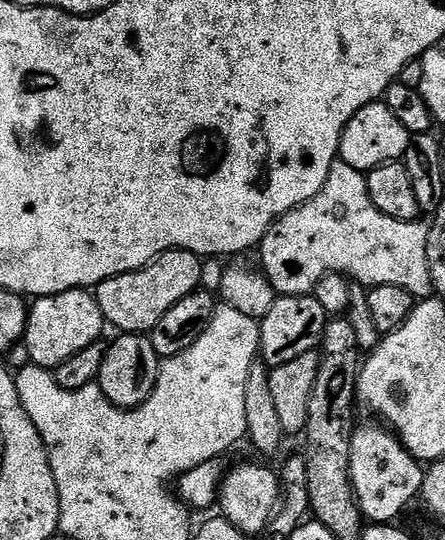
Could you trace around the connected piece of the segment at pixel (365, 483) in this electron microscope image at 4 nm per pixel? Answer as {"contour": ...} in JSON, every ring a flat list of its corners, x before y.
{"contour":[[358,425,353,432,351,440,351,456,349,457,349,480,353,484,353,497,357,500,357,507,361,510,361,517,369,524,393,524,397,517,408,508,412,502,418,501,423,488,423,476,426,467,411,456,411,452,405,449,401,439,392,430,384,425,361,426]]}

